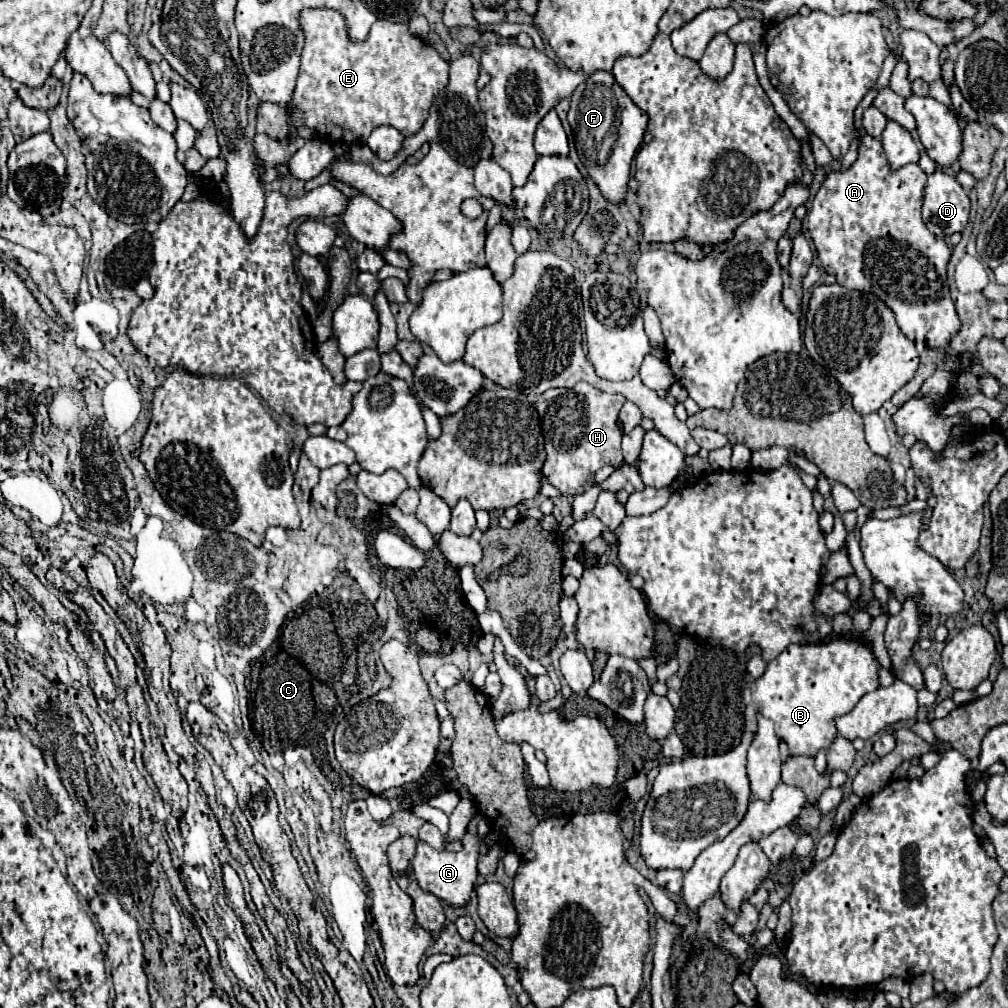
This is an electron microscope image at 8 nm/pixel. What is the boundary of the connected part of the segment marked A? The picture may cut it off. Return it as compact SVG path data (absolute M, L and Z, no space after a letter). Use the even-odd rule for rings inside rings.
M866 134L858 148L856 162L846 170L830 170L818 194L812 200L808 214L808 232L814 240L818 260L828 274L834 274L838 284L850 290L864 290L876 294L896 316L898 328L918 346L932 350L946 350L950 340L960 332L960 318L948 294L946 266L950 248L942 238L936 238L922 222L920 206L924 194L926 174L918 164L890 170L882 142Z

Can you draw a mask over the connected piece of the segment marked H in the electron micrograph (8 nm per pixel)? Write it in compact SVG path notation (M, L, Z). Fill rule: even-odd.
M578 382L572 388L548 390L538 398L536 410L542 420L546 444L546 462L542 466L546 482L556 486L564 496L574 496L592 486L594 472L604 464L622 466L618 412L624 402L626 398L622 394L602 392L586 382Z

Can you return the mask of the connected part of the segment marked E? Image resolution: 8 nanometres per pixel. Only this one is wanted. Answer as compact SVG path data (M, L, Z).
M304 10L300 16L300 26L306 34L306 44L302 50L300 76L294 90L294 106L298 112L288 116L280 106L260 102L256 126L258 132L266 132L268 136L284 136L290 132L290 128L312 126L318 130L318 138L324 138L326 142L364 144L370 132L380 124L394 126L404 136L414 136L422 128L434 96L448 84L448 62L442 60L432 46L412 36L408 32L408 24L376 20L370 36L360 44L348 42L344 18L334 10Z

